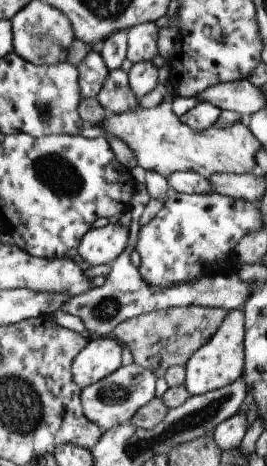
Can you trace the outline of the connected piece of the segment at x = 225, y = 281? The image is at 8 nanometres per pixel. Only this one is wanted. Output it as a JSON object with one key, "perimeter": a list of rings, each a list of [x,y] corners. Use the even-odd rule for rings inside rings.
{"perimeter":[[[133,212],[133,220],[128,226],[127,246],[123,252],[110,264],[110,271],[105,277],[102,286],[91,288],[83,294],[75,295],[69,298],[67,302],[61,304],[61,310],[77,316],[83,322],[84,333],[92,337],[107,337],[113,332],[113,329],[124,320],[131,317],[165,310],[167,308],[185,307],[189,305],[197,307],[215,307],[226,311],[241,309],[243,302],[247,302],[251,294],[251,286],[247,282],[241,282],[236,274],[231,273],[212,273],[201,276],[191,282],[179,282],[159,288],[159,286],[149,286],[138,270],[131,265],[129,254],[135,248],[135,240],[140,226],[137,222],[137,212]]]}

